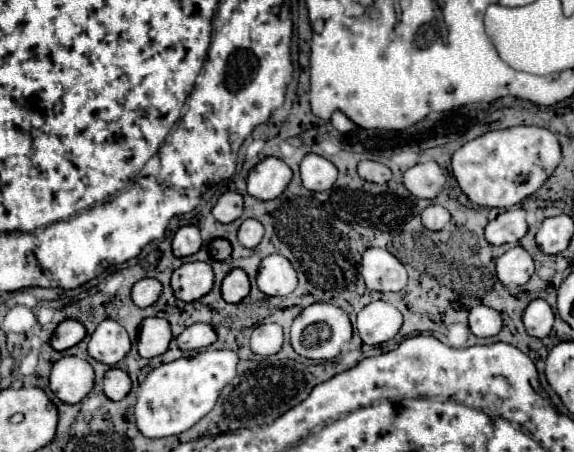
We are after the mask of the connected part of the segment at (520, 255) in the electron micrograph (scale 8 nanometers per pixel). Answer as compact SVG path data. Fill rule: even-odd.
M513 247L497 259L497 277L503 285L525 285L533 271L533 259L523 247Z

